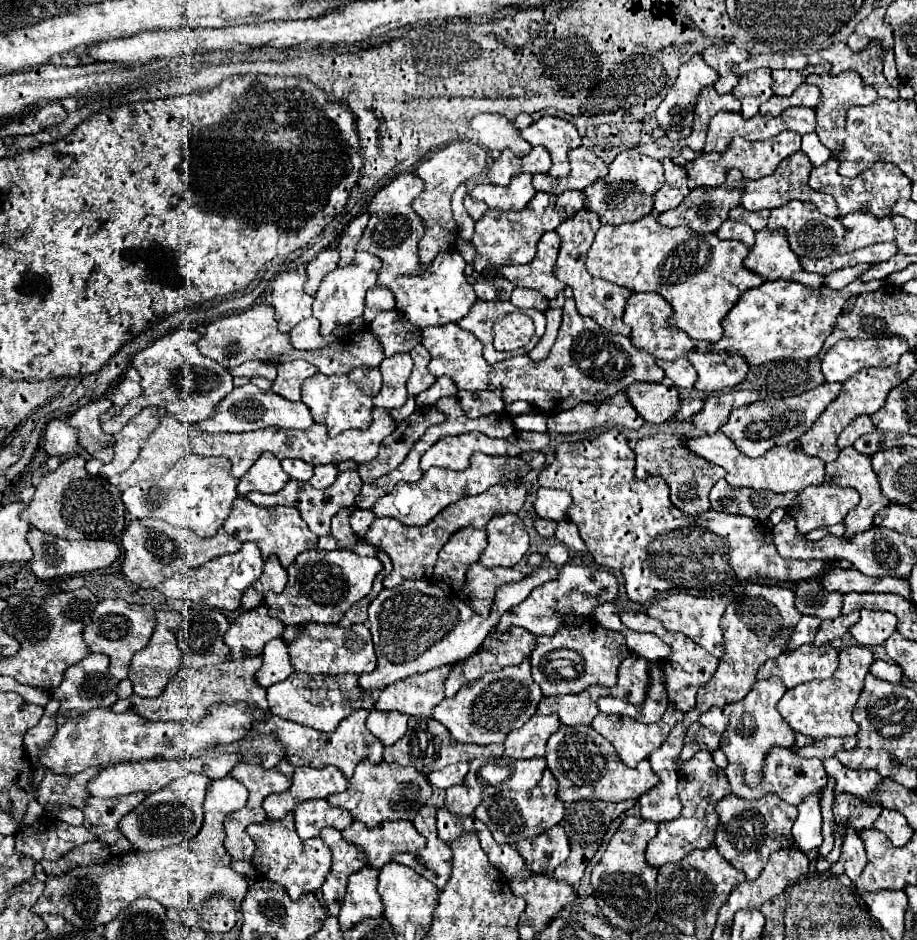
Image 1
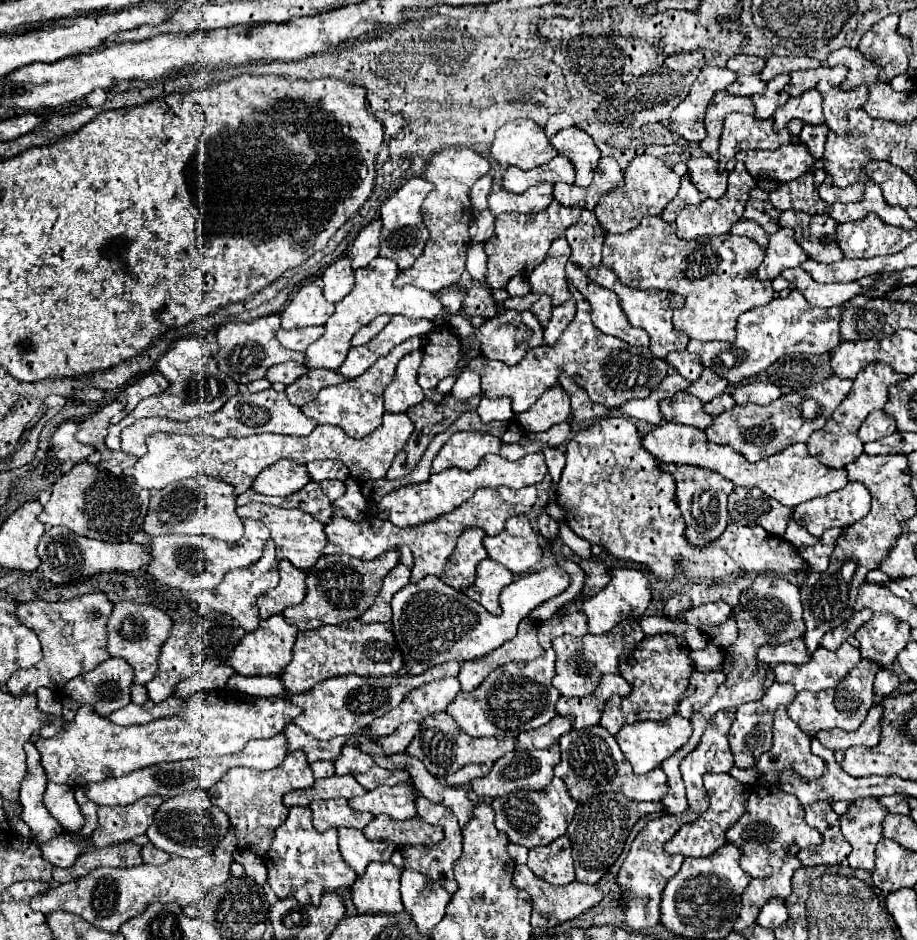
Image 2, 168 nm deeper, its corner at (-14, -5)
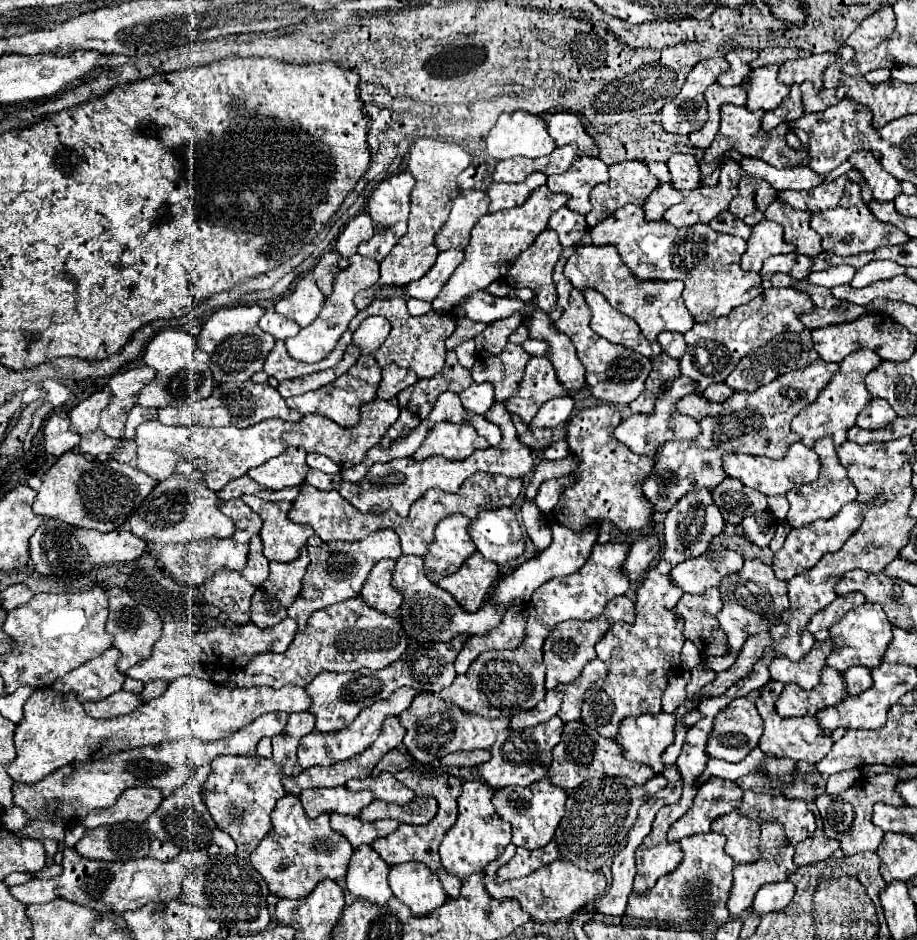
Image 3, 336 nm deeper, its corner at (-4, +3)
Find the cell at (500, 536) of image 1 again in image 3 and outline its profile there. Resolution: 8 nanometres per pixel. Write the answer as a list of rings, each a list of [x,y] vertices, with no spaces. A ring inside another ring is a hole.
[[[510,508],[484,510],[468,526],[478,552],[496,564],[506,564],[524,552],[522,528]]]

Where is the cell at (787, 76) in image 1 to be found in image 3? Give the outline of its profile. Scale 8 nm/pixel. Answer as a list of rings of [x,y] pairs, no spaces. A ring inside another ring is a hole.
[[[834,52],[828,54],[816,54],[816,56],[808,56],[808,58],[796,58],[796,60],[788,60],[786,64],[780,66],[778,78],[780,82],[792,86],[792,84],[802,84],[802,82],[812,82],[815,90],[823,88],[823,72],[824,68],[834,60]]]

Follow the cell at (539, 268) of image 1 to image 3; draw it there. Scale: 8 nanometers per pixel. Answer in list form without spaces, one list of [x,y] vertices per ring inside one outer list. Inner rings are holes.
[[[546,228],[538,234],[524,254],[516,258],[506,274],[506,282],[512,288],[532,288],[538,300],[538,308],[552,314],[556,310],[556,286],[552,282],[552,270],[562,254],[558,234]]]

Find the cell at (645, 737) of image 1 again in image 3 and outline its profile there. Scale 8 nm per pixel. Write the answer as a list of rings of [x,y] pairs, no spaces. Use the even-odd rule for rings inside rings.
[[[664,712],[656,716],[628,716],[622,722],[616,742],[624,748],[624,756],[628,760],[642,762],[656,774],[662,774],[664,764],[660,756],[674,742],[674,724],[676,718]]]

